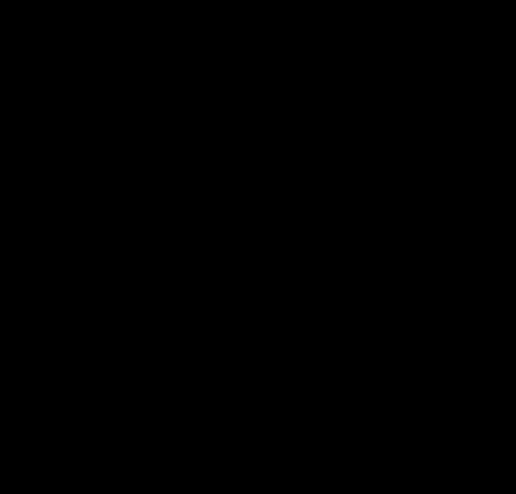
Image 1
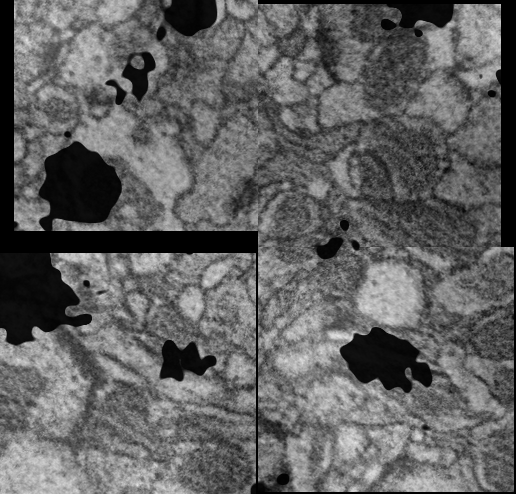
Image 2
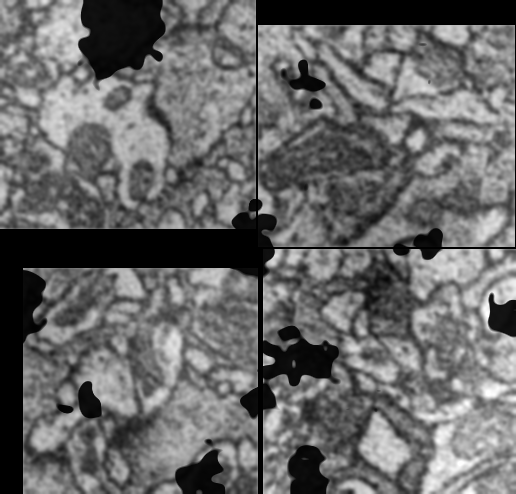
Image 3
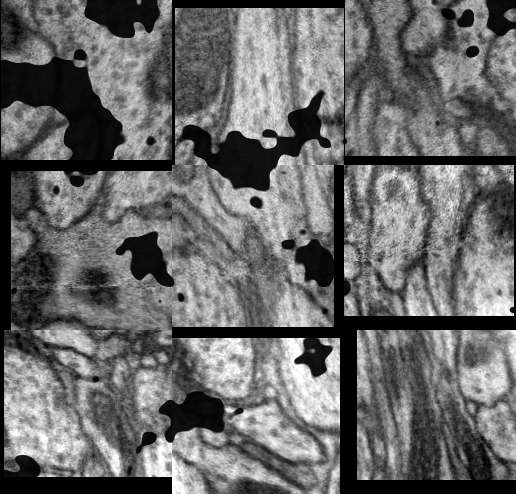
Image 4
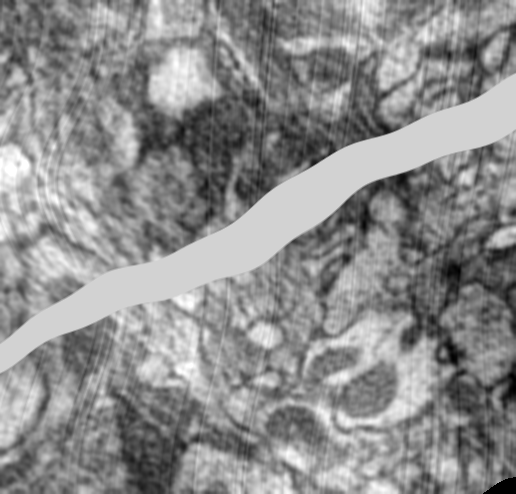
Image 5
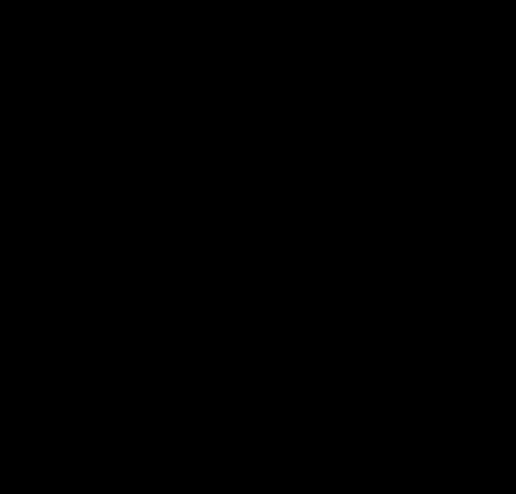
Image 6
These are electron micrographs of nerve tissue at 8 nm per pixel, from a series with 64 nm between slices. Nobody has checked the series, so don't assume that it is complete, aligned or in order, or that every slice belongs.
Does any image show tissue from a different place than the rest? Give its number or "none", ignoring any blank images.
4

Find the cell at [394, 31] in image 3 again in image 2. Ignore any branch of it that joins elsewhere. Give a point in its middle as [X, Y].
[138, 300]

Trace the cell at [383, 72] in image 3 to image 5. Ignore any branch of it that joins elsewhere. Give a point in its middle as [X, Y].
[242, 400]

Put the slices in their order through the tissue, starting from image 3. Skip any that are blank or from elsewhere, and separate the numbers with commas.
3, 5, 2

